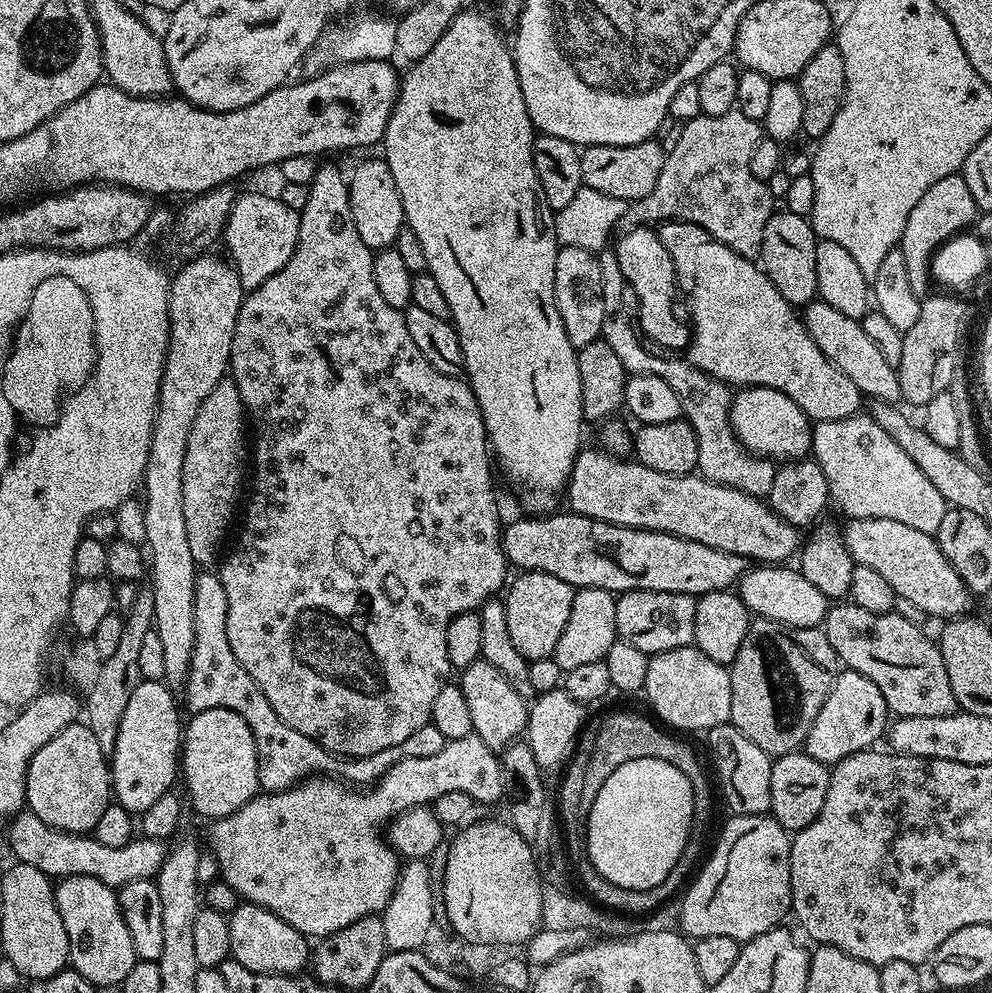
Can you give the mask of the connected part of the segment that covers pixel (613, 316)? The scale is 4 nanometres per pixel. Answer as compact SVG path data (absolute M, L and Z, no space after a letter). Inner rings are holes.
M604 250L599 253L602 266L602 298L604 299L604 331L602 338L618 354L624 371L637 376L638 374L654 374L666 382L670 382L670 390L678 394L683 415L692 425L698 438L698 472L705 480L721 484L734 490L748 492L757 498L769 495L774 486L774 478L777 467L771 460L765 460L763 456L754 456L747 452L740 444L740 439L734 434L730 422L730 410L732 409L733 389L722 380L715 380L712 376L695 368L687 359L667 360L664 356L655 356L647 352L640 345L641 337L637 329L620 313L620 303L624 300L626 283L622 271L618 266L618 258L615 251Z

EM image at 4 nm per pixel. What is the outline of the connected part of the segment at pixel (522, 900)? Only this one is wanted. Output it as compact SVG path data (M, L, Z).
M480 820L469 822L459 829L460 832L450 840L449 857L446 859L446 870L444 880L444 898L442 901L442 912L448 915L448 920L452 923L451 931L455 933L460 940L464 942L480 941L482 943L510 943L519 946L527 945L528 939L535 932L539 932L542 924L540 919L540 910L542 908L542 890L540 889L540 874L536 869L535 859L531 856L531 847L523 840L520 833L511 823L503 824L500 820Z

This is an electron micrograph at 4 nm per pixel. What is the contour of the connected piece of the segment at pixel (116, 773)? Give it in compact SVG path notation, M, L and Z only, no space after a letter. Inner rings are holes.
M141 679L130 694L130 703L122 714L122 726L118 726L118 738L110 749L110 779L115 803L123 806L125 812L139 814L150 810L158 798L173 791L172 783L178 780L178 757L182 752L182 719L176 709L173 689L158 680Z

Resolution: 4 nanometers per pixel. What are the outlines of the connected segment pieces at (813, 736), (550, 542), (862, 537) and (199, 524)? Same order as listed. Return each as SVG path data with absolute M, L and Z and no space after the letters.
M840 670L832 683L830 694L818 710L818 718L812 723L812 729L802 745L803 751L818 762L835 766L839 760L855 752L871 749L876 739L885 735L890 724L890 713L882 690L862 674L851 670Z
M564 510L559 514L546 514L541 518L524 518L528 520L516 520L512 525L505 527L502 532L502 543L504 545L504 559L508 561L509 565L515 566L520 570L535 570L538 572L545 572L546 574L554 574L558 578L562 578L562 582L572 585L573 589L579 590L582 588L601 588L613 594L622 592L633 592L634 590L658 590L659 592L681 592L687 596L702 597L707 592L718 592L721 590L731 589L733 586L739 585L740 577L745 572L749 571L749 561L738 554L730 554L729 552L719 552L710 546L702 546L702 542L694 542L687 540L681 536L671 536L665 532L647 532L641 528L620 528L616 524L610 522L602 522L595 520L589 516L580 516L577 512L571 510Z
M890 518L849 519L847 523L843 525L842 535L852 559L857 564L870 566L870 570L878 570L878 574L894 586L897 597L903 603L905 600L928 616L943 618L959 618L971 609L968 607L973 597L946 554L942 554L936 545L935 535L914 530L914 526L906 526L906 522L894 522Z
M225 378L218 387L210 390L210 398L202 402L198 418L194 418L194 426L190 426L186 462L182 466L182 514L186 514L186 538L197 565L211 565L208 563L216 556L216 543L223 538L232 520L240 479L246 476L244 432L246 436L244 403L236 385Z

